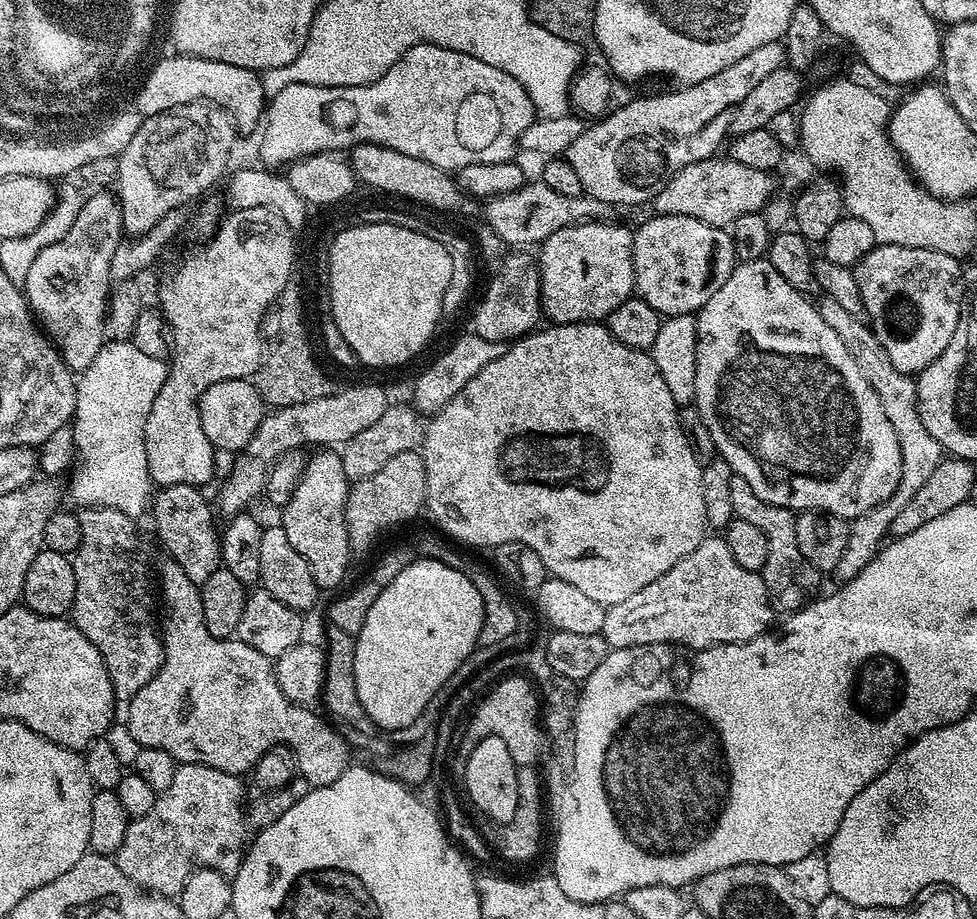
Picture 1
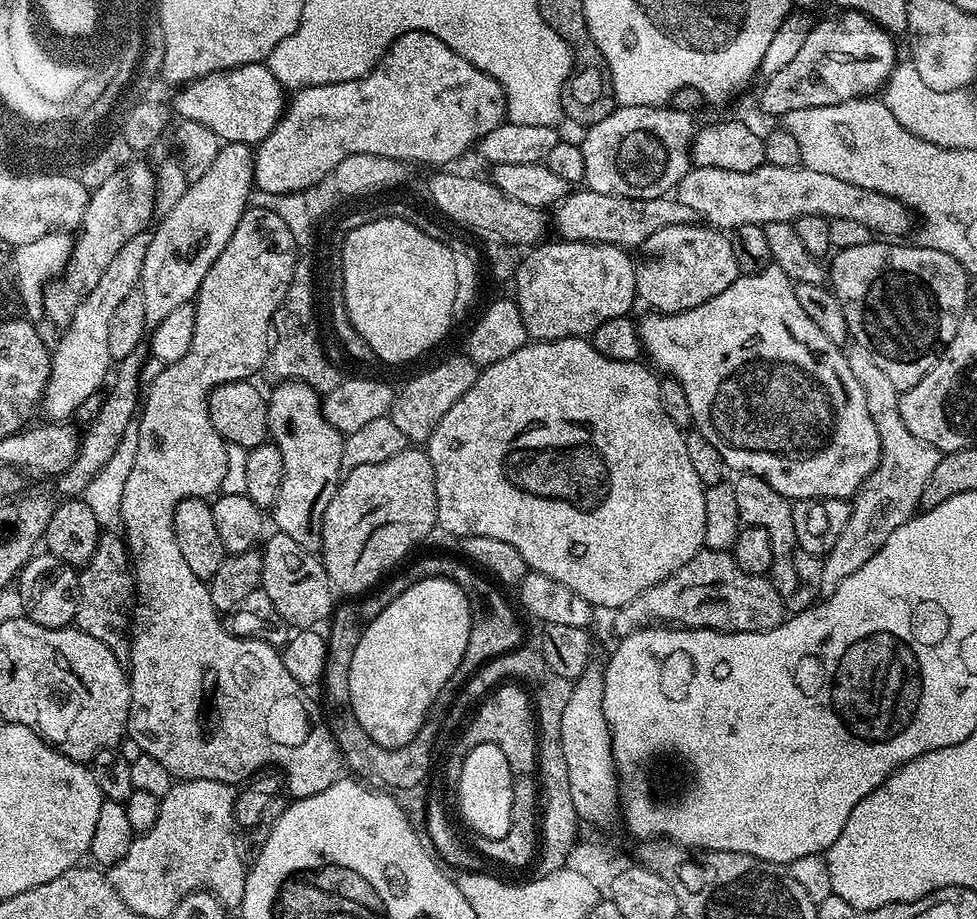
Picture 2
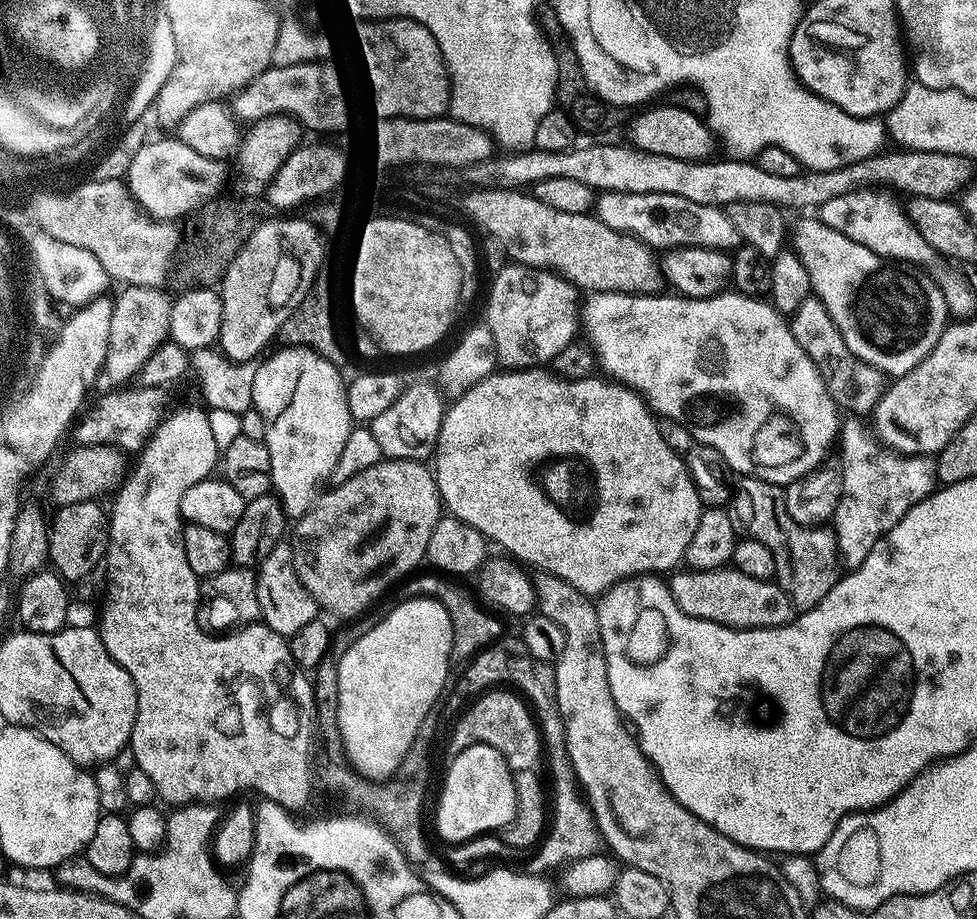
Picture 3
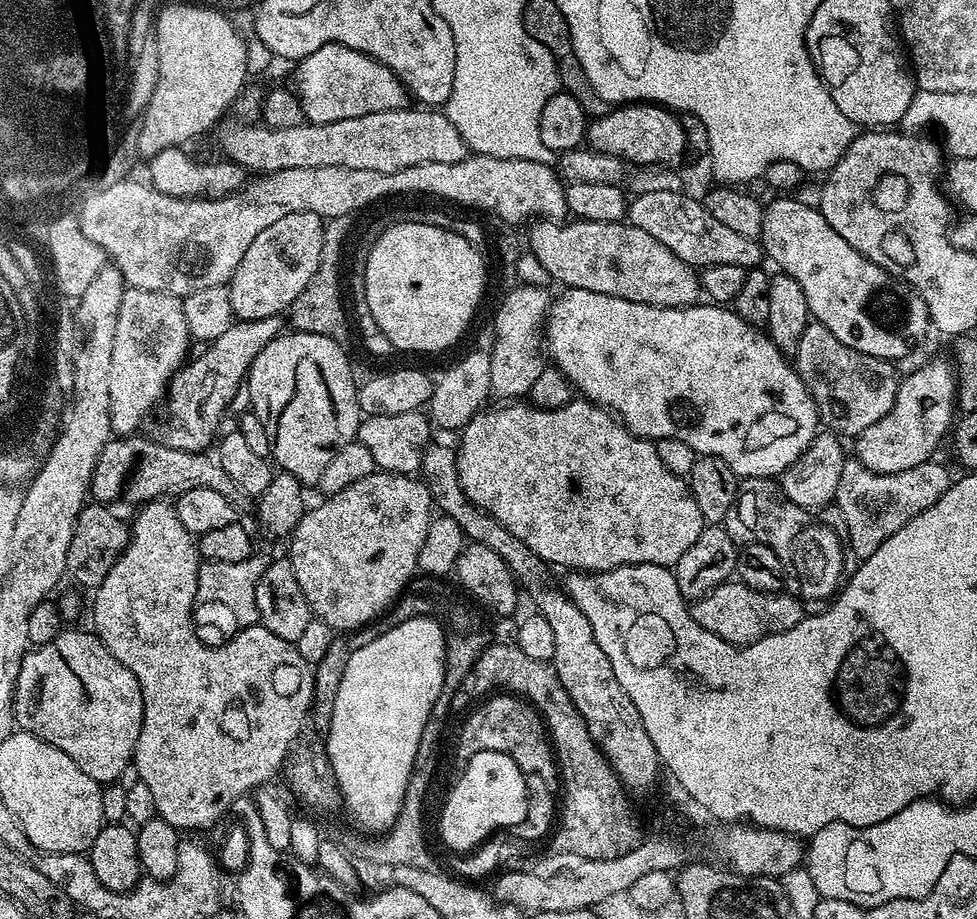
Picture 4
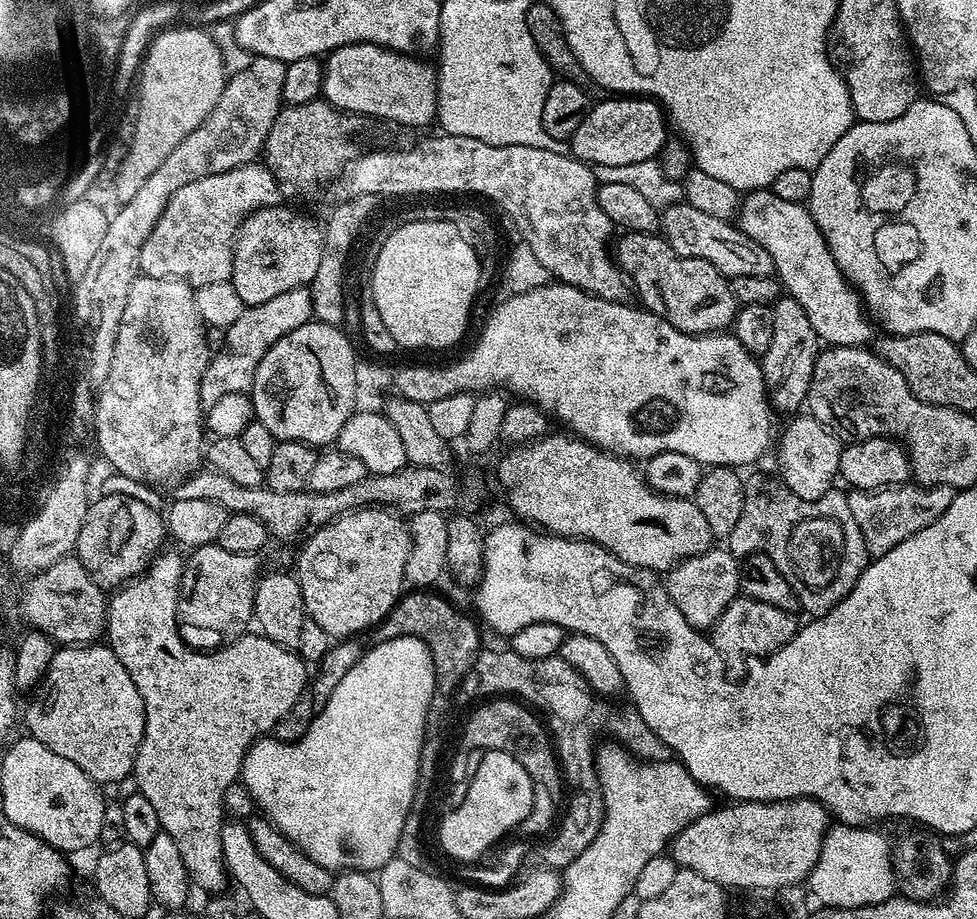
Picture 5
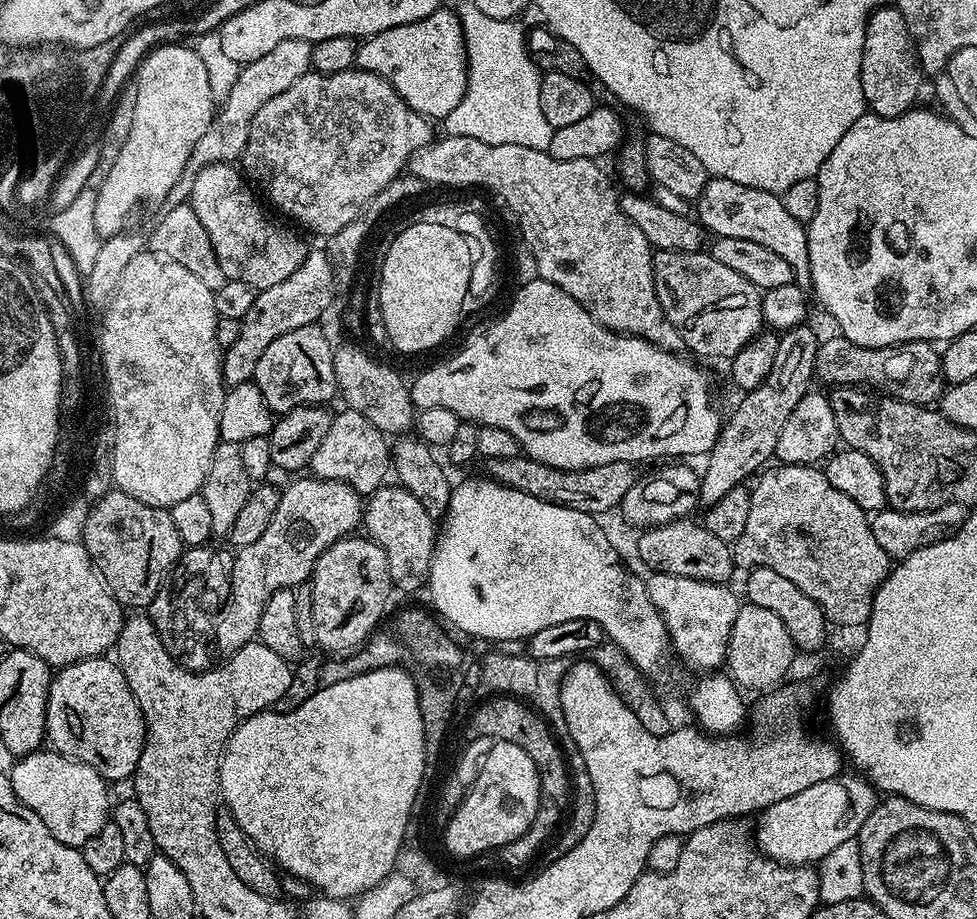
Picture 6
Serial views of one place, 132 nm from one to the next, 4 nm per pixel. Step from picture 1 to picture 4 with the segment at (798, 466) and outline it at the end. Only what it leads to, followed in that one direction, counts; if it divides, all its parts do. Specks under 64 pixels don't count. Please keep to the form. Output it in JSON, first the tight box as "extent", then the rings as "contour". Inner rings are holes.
{"extent":[543,288,818,478],"contour":[[[564,288],[561,296],[551,301],[548,318],[544,321],[543,334],[546,341],[546,352],[551,363],[560,369],[565,378],[572,384],[573,389],[583,399],[593,404],[607,408],[621,424],[625,424],[635,436],[642,436],[653,442],[662,438],[678,438],[678,442],[686,442],[701,456],[717,456],[736,472],[737,477],[760,476],[756,478],[776,478],[784,473],[798,457],[810,446],[810,442],[818,431],[816,403],[806,390],[802,378],[797,374],[789,357],[780,351],[779,346],[768,336],[767,331],[761,330],[755,324],[747,324],[739,314],[728,306],[711,302],[697,302],[690,308],[659,308],[649,304],[639,304],[623,300],[610,294],[598,294],[585,288]]]}

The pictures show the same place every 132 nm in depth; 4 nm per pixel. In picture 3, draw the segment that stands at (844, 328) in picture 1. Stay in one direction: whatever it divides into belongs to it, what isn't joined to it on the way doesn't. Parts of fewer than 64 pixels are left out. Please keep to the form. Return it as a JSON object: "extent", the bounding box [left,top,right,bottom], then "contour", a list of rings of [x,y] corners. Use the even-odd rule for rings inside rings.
{"extent":[830,419,938,570],"contour":[[[848,419],[843,421],[838,437],[838,452],[840,448],[838,464],[842,474],[844,493],[838,502],[838,510],[832,516],[830,528],[836,531],[834,543],[839,563],[845,569],[851,570],[862,566],[862,562],[866,562],[866,554],[870,554],[870,550],[874,550],[876,543],[883,536],[887,536],[890,530],[894,530],[894,526],[898,526],[898,522],[902,522],[902,518],[906,518],[906,514],[910,514],[910,510],[914,506],[918,506],[918,502],[922,502],[936,491],[938,481],[936,479],[936,461],[931,455],[905,456],[904,453],[896,452],[895,449],[888,447],[878,435],[874,434],[869,425],[867,428],[860,421],[863,419]]]}

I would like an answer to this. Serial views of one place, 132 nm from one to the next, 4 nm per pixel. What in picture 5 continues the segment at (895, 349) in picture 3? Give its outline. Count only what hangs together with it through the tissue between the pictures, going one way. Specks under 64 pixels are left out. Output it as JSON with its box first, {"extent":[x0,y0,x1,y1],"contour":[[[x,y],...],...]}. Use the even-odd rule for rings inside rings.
{"extent":[738,190,873,348],"contour":[[[771,190],[749,192],[740,201],[738,226],[742,230],[742,234],[746,234],[746,238],[754,238],[754,242],[758,242],[758,246],[764,247],[766,254],[770,254],[772,267],[783,291],[792,296],[794,302],[798,302],[798,306],[802,306],[806,318],[810,318],[810,326],[814,326],[814,334],[825,345],[855,348],[867,345],[873,339],[873,325],[866,315],[866,308],[860,294],[848,283],[838,262],[834,262],[834,254],[830,254],[830,246],[824,241],[824,235],[818,230],[814,218],[808,213],[804,204],[785,202]]]}

